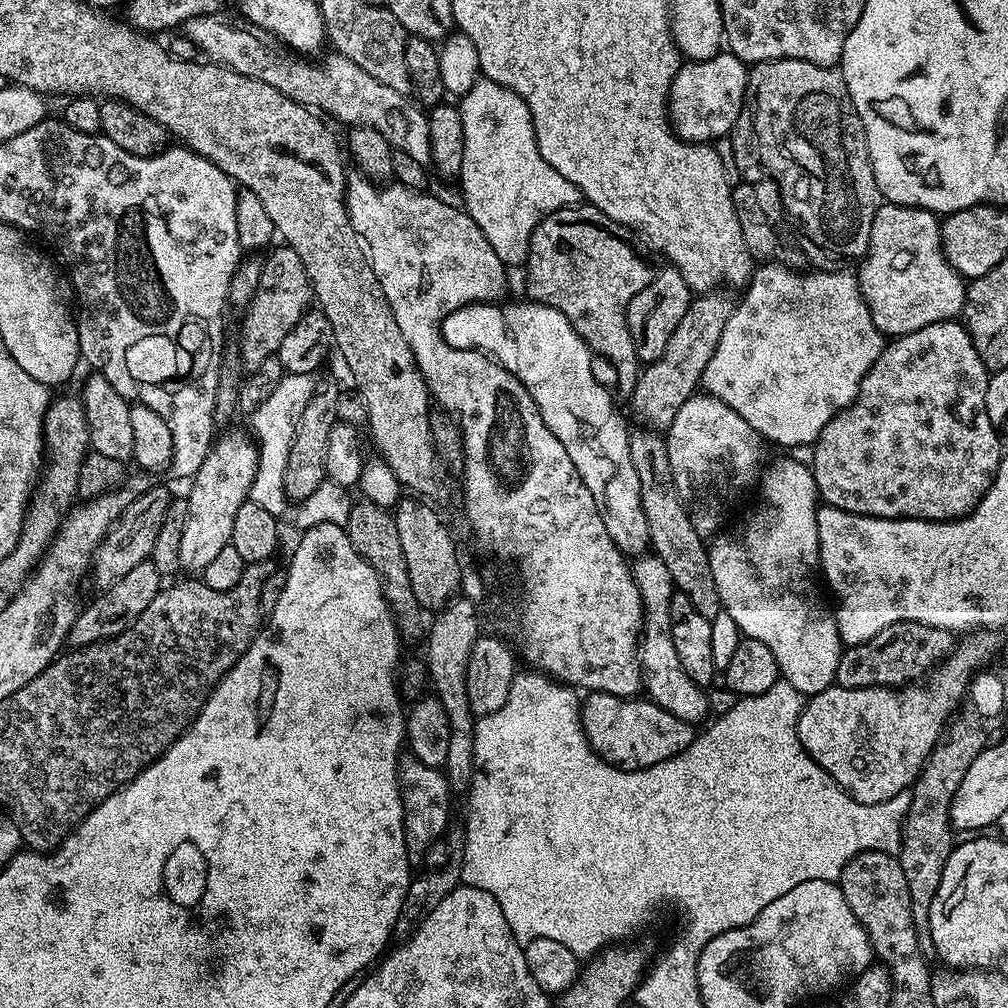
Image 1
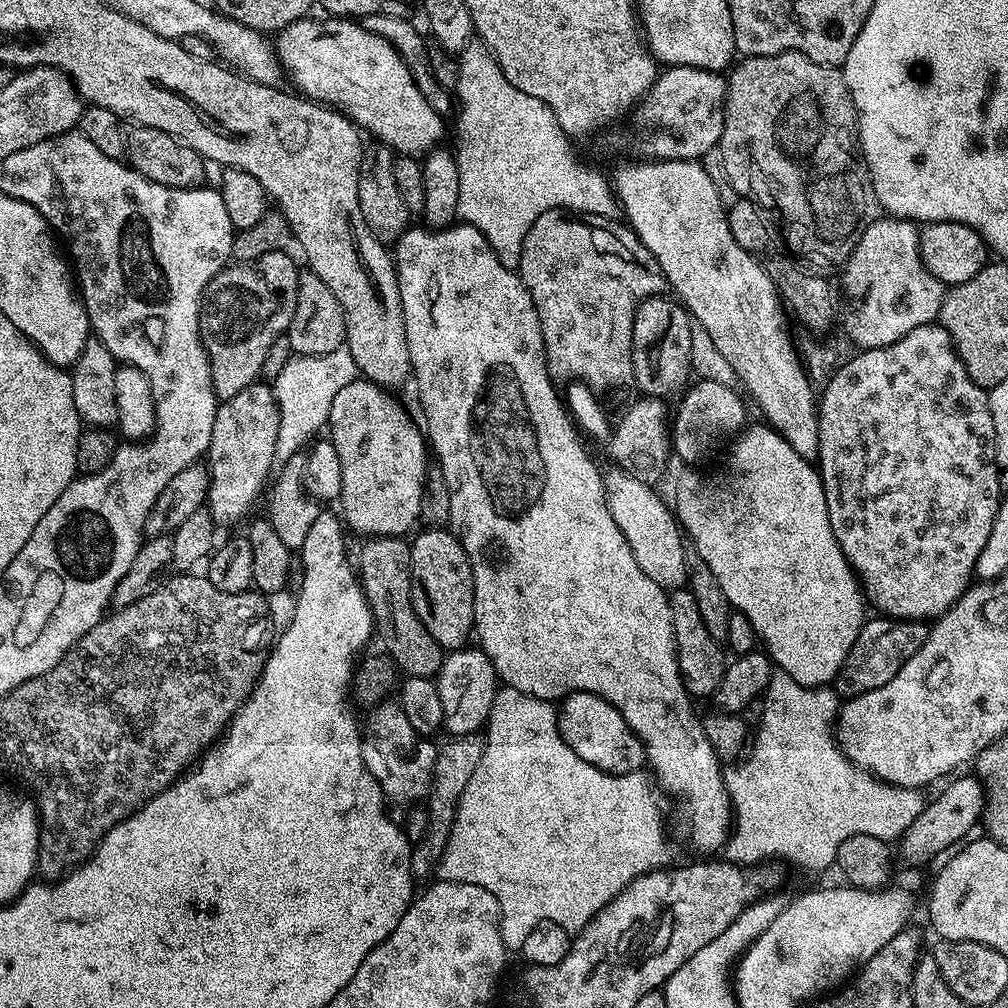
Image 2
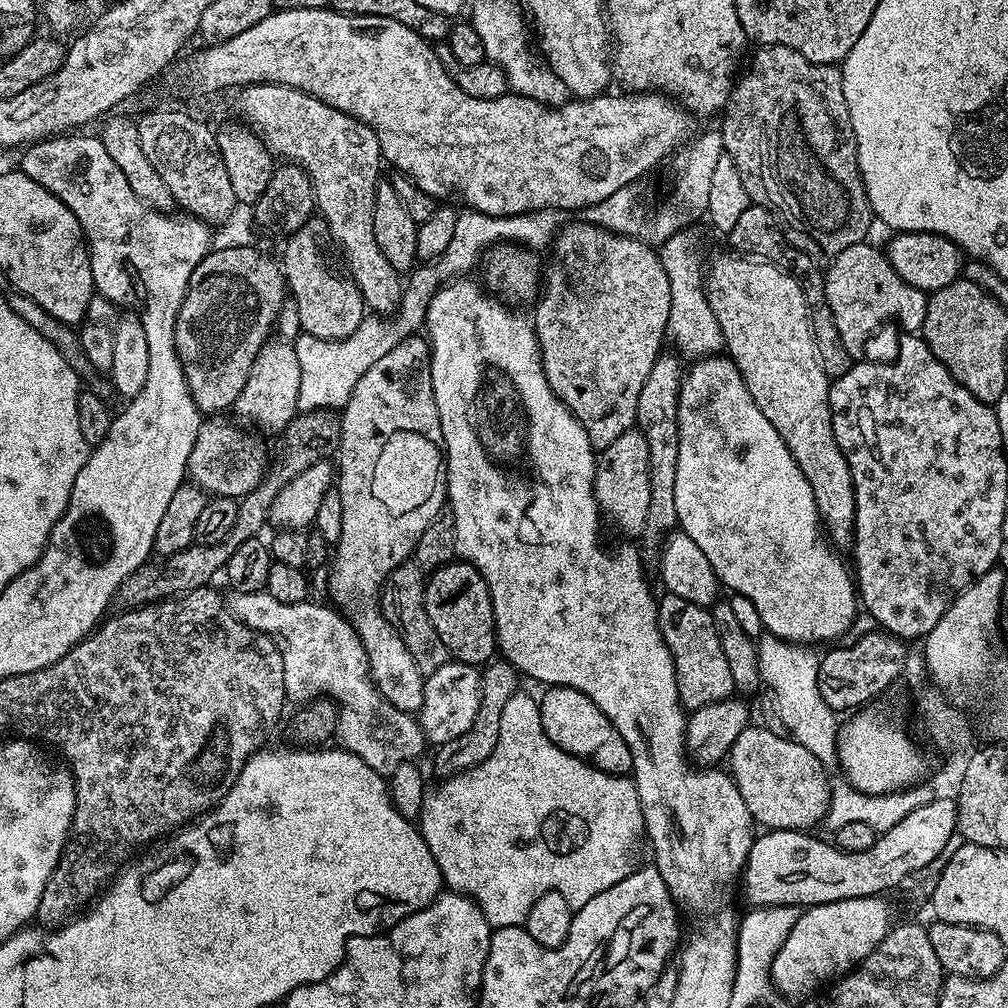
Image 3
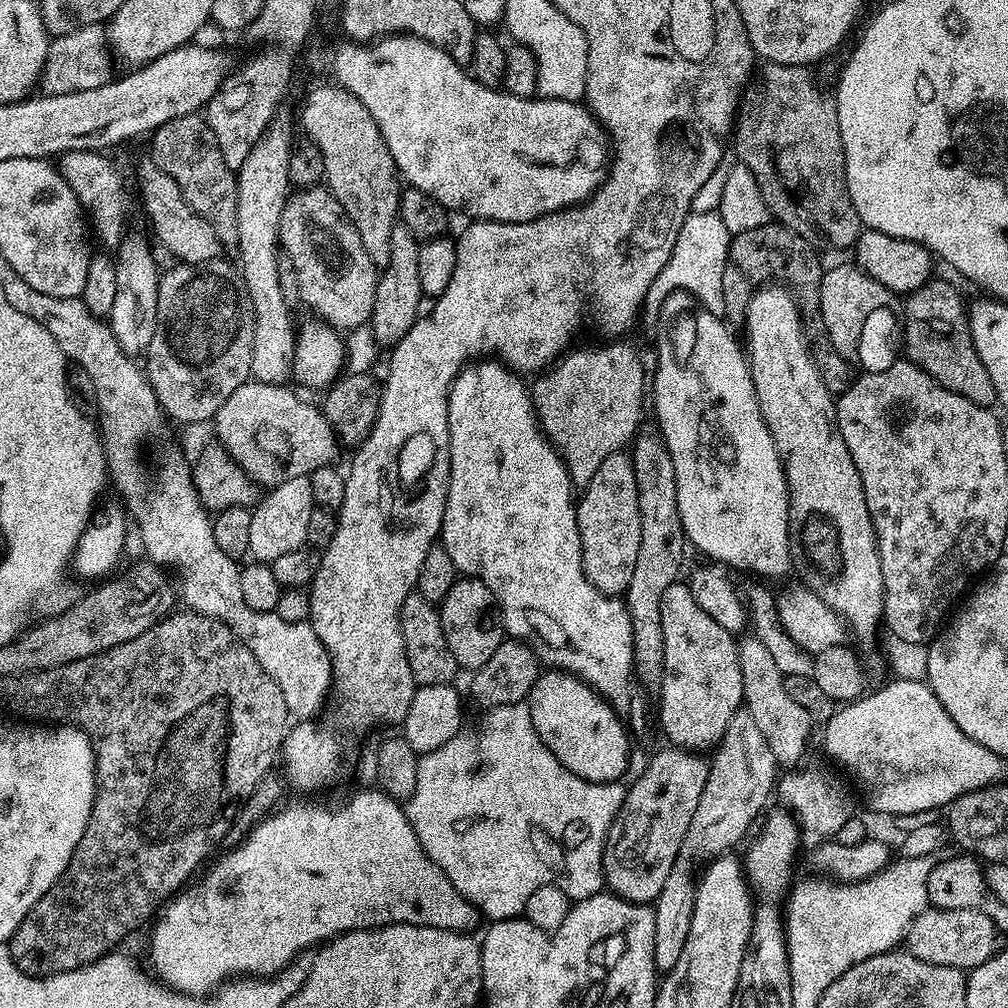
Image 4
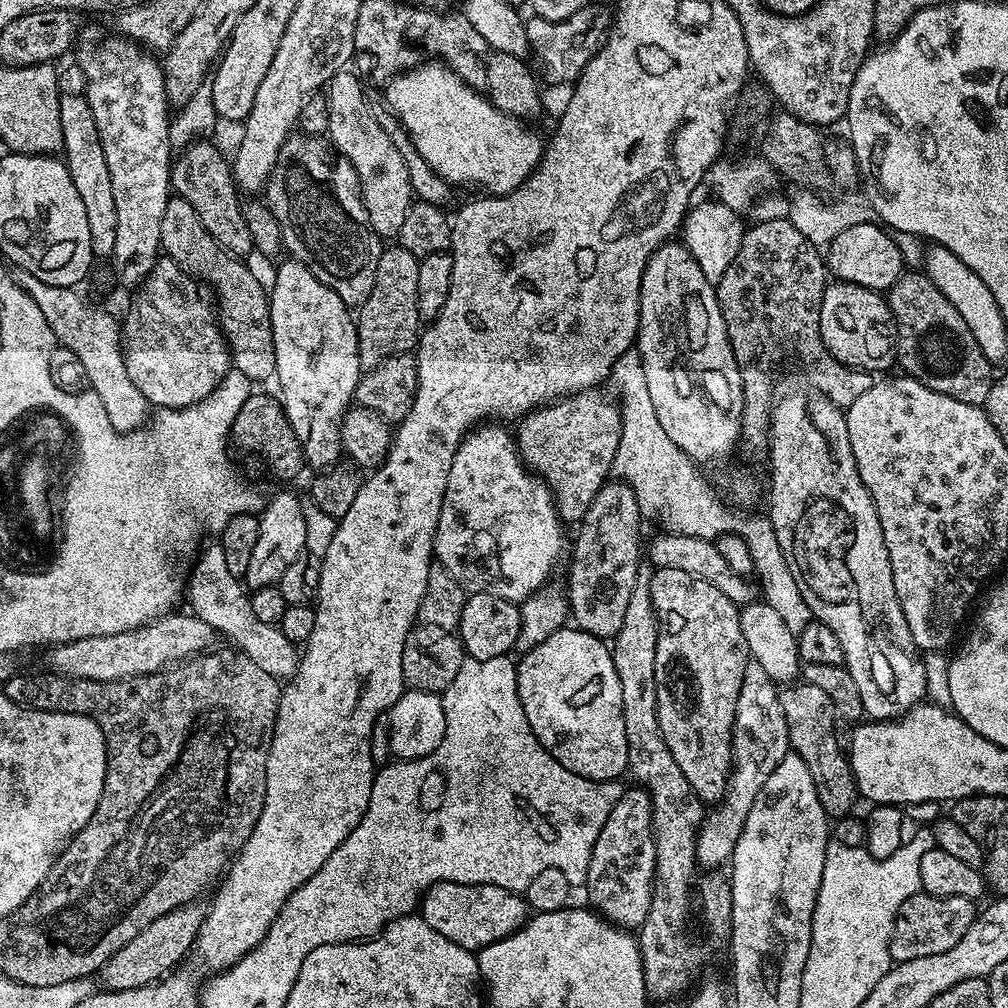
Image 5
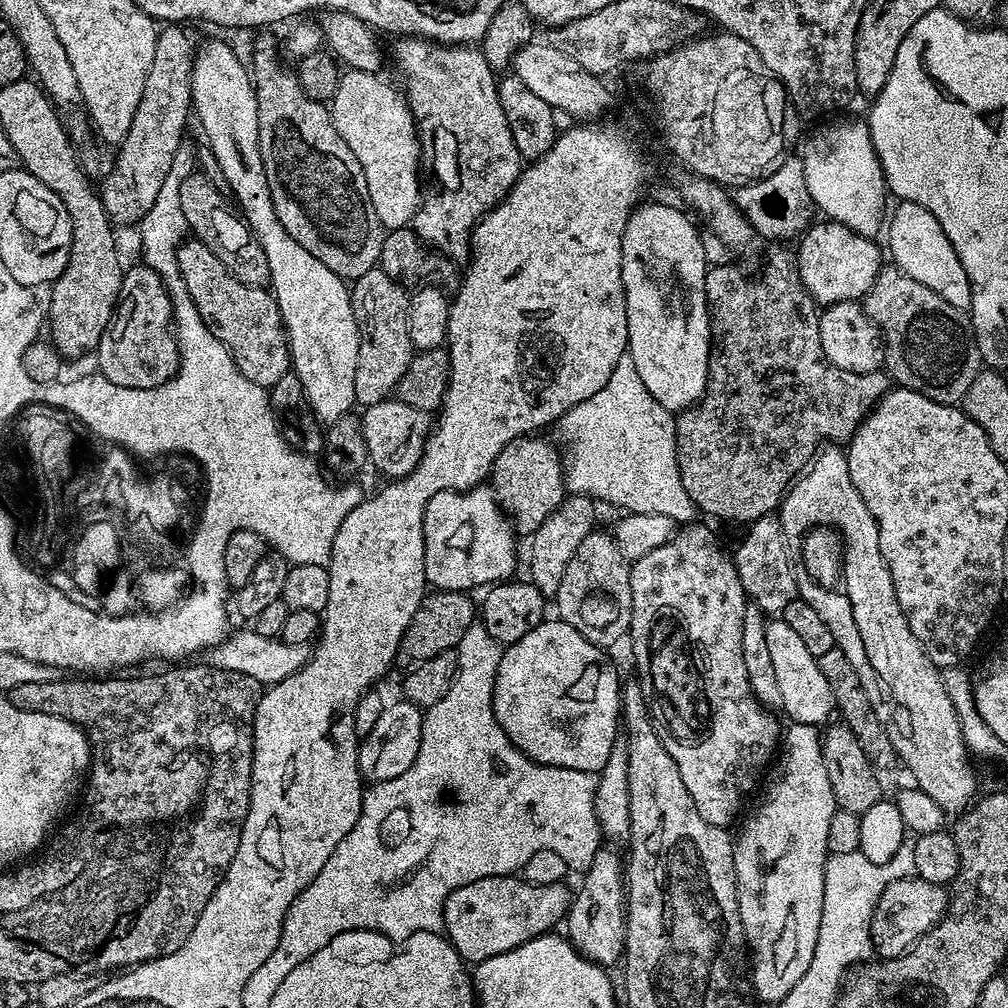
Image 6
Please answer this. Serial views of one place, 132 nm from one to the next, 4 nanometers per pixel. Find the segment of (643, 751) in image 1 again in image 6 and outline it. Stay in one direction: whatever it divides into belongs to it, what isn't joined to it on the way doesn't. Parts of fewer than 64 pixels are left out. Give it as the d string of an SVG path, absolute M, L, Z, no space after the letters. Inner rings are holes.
M548 618L530 630L526 638L518 638L518 642L504 648L494 682L492 709L498 726L502 726L510 743L534 762L598 774L602 766L606 766L610 750L618 738L618 721L622 716L621 691L621 673L609 660L607 651L578 634L578 630L566 621Z

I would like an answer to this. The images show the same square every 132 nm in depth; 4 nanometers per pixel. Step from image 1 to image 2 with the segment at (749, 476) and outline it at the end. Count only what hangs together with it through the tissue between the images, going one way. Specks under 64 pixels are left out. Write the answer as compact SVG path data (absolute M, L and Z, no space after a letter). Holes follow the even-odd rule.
M697 379L695 383L679 397L680 409L677 412L675 409L670 430L671 451L675 455L677 452L688 463L688 466L692 466L695 460L702 459L707 452L714 451L723 440L731 441L746 424L746 419L744 420L745 397L735 387L722 386L721 383L703 379Z

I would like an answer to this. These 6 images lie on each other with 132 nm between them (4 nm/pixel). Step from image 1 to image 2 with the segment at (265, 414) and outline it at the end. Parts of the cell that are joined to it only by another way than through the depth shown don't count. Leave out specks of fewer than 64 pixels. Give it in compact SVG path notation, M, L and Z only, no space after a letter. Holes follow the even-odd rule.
M347 347L334 350L321 356L293 355L282 366L282 374L274 382L276 401L280 407L281 425L308 424L313 420L320 426L327 425L330 406L334 402L334 394L342 390L342 386L350 386L350 382L358 379L356 363Z

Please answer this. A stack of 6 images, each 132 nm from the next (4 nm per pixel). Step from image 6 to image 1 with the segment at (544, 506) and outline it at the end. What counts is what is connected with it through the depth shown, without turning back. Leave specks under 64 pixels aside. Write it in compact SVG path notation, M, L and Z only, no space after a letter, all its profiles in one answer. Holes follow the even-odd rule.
M569 206L551 212L534 230L530 238L530 250L526 261L528 268L527 295L538 304L557 308L574 326L597 357L605 356L616 371L616 380L624 394L630 394L636 385L638 361L634 350L634 338L628 329L628 307L630 298L651 282L654 268L636 245L637 237L631 228L624 228L614 218L602 214L602 210L591 206Z

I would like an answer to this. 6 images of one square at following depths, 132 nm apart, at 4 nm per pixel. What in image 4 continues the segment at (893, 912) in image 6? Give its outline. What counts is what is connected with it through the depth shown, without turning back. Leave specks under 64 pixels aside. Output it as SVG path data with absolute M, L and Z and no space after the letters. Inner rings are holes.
M929 906L922 914L918 914L918 918L914 918L908 928L906 948L914 954L914 958L922 958L922 962L927 964L971 970L986 962L997 951L996 936L996 923L982 910L946 910Z

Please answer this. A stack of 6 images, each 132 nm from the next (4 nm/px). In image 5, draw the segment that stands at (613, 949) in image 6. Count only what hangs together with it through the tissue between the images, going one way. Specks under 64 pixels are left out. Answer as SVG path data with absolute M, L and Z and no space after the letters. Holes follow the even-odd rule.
M639 786L625 787L622 798L614 802L598 842L590 854L587 903L599 912L607 923L620 930L638 930L650 914L652 883L656 877L656 847L652 833L652 803L647 792Z

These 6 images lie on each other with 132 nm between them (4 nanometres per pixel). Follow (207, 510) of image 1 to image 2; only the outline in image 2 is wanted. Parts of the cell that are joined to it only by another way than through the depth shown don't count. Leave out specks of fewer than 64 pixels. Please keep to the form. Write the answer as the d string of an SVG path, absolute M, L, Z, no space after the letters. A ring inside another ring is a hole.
M257 382L246 386L246 390L238 390L234 398L223 401L217 407L214 430L210 434L210 446L206 453L206 507L217 526L242 519L259 498L260 491L263 488L265 491L277 463L276 443L280 440L280 431L280 407L275 391L267 383Z

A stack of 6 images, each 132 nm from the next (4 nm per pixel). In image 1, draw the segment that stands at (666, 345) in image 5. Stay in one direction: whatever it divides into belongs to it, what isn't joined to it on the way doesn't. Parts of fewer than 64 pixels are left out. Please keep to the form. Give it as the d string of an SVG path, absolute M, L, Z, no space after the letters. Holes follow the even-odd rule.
M776 460L771 464L772 461L763 469L762 475L758 480L760 505L757 506L756 513L737 532L727 532L727 530L724 530L719 534L713 535L710 543L707 545L708 557L710 558L710 570L714 573L714 586L718 586L718 598L720 599L721 609L726 613L726 616L728 612L729 618L744 631L743 635L747 639L762 642L762 646L770 649L770 654L774 654L774 658L778 662L782 679L790 686L794 686L794 690L798 690L807 698L809 696L817 696L822 690L826 690L836 684L836 671L838 670L842 645L833 609L829 605L827 608L820 601L819 594L812 592L812 587L816 584L816 576L818 580L820 547L818 546L818 522L816 521L818 493L816 491L816 483L812 477L811 467L805 461L803 464L800 460Z

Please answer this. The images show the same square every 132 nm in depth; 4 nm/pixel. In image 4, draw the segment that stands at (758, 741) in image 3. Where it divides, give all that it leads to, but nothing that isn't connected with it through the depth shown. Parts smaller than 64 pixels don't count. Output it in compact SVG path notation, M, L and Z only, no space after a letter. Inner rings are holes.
M800 766L793 770L788 770L779 777L776 792L778 798L787 809L790 809L800 826L808 831L820 835L820 838L830 838L836 835L839 827L848 818L856 814L854 808L855 793L851 785L841 776L820 766Z

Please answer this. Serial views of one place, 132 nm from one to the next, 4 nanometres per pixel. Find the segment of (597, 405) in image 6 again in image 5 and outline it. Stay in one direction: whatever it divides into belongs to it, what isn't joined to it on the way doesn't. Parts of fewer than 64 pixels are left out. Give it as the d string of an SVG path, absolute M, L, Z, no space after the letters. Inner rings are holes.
M633 346L614 362L611 383L616 383L620 391L618 403L622 418L622 438L618 438L618 454L614 454L612 472L623 483L634 490L634 498L640 507L641 517L656 516L669 533L692 535L694 538L719 541L719 536L728 536L733 532L744 539L748 552L752 555L752 564L761 576L758 588L763 603L769 604L777 612L782 622L786 622L792 633L798 634L813 619L790 566L783 556L782 548L774 534L772 519L766 514L744 517L740 510L733 510L727 503L718 500L698 465L693 462L666 435L658 422L658 413L654 410L654 401L650 399L650 390L646 386L646 370L642 366L640 349Z

